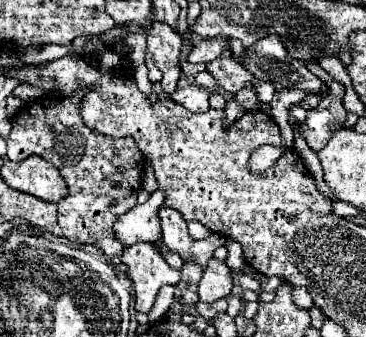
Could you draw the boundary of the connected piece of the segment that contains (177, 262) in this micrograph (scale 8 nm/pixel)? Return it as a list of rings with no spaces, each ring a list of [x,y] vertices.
[[[156,242],[156,246],[158,246],[158,250],[162,250],[162,254],[164,254],[166,262],[168,262],[172,268],[176,268],[176,270],[180,270],[180,268],[182,268],[184,260],[182,260],[178,254],[174,254],[172,250],[166,250],[166,246],[164,246],[162,242]]]

